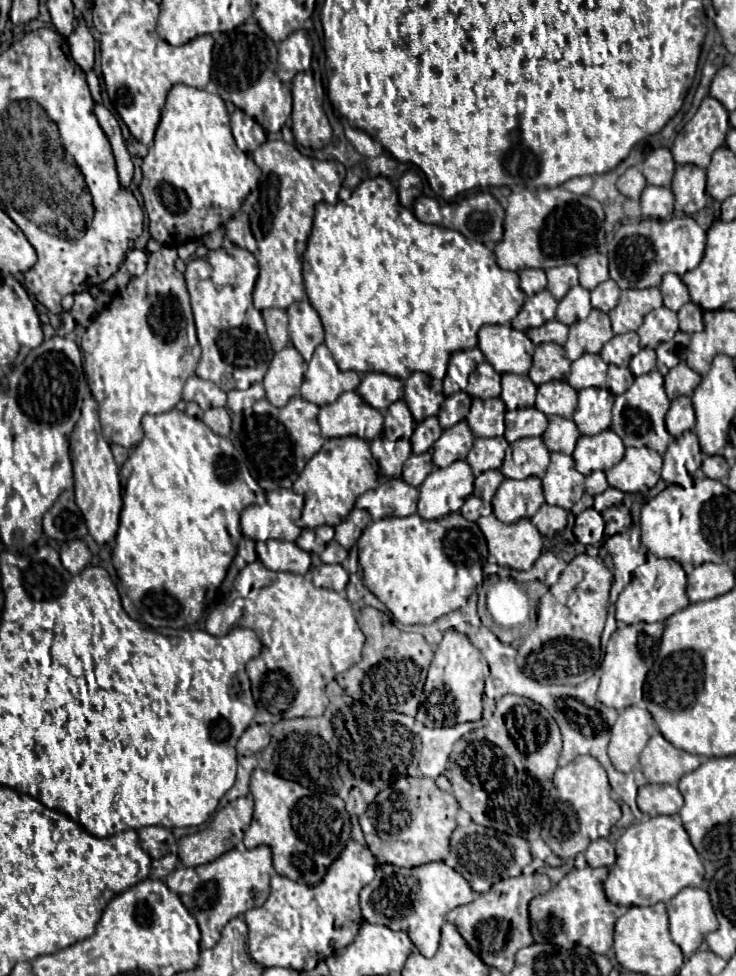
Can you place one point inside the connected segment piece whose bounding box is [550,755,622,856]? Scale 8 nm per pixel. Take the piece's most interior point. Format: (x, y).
(583, 783)

